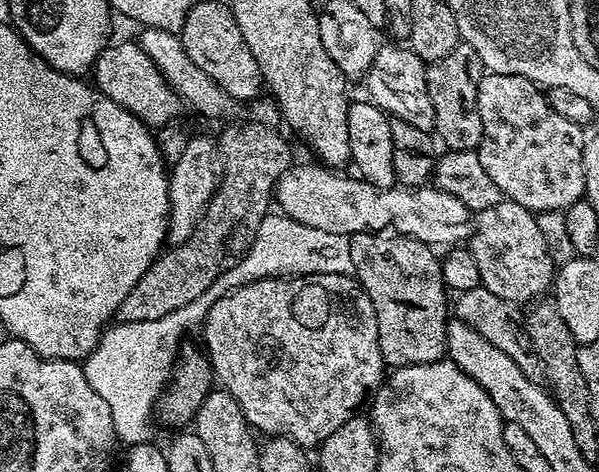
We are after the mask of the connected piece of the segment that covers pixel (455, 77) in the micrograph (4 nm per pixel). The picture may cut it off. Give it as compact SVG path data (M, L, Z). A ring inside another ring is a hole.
M464 42L457 46L444 58L427 63L426 81L428 82L428 98L432 98L434 107L433 131L438 132L437 139L442 139L441 147L452 152L472 152L482 141L482 123L478 109L478 87L482 81L484 69L480 54L472 50Z

